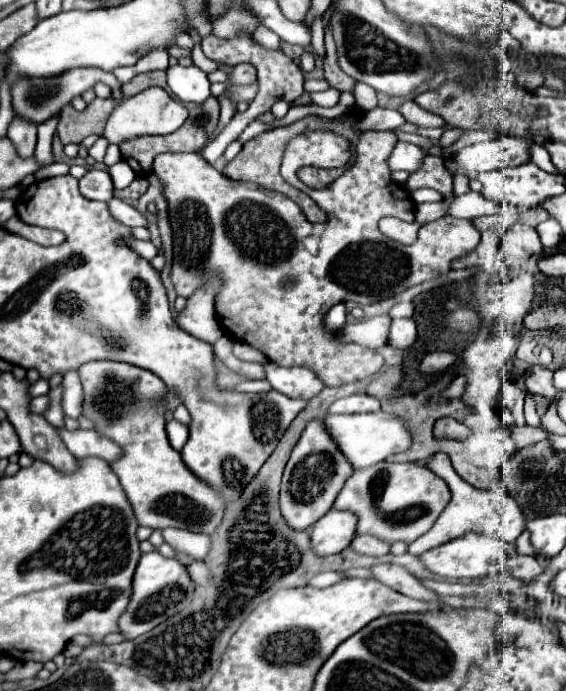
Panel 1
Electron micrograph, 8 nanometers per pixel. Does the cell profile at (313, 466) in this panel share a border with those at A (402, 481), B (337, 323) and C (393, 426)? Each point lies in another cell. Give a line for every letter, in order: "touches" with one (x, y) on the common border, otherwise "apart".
A: touches (342, 487)
B: apart
C: touches (337, 444)

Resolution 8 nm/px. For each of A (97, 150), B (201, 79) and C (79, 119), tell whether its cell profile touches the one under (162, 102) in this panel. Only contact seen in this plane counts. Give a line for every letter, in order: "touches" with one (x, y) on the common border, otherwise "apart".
A: touches (106, 139)
B: touches (177, 98)
C: touches (109, 114)

